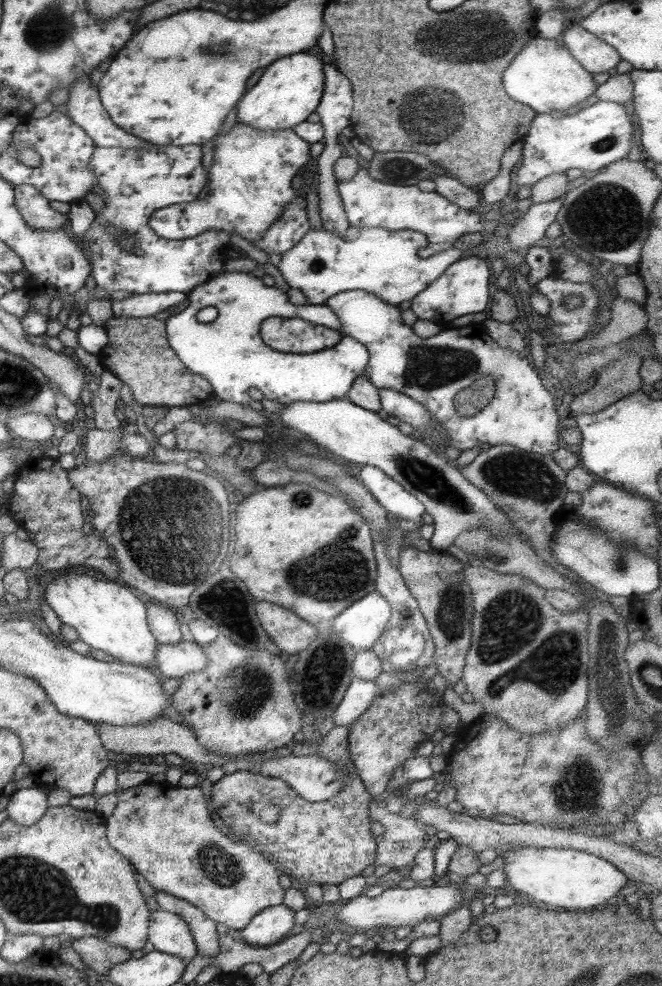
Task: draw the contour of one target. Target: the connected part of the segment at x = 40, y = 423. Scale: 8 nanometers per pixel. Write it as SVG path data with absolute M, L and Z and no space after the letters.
M25 414L4 421L9 433L38 443L51 439L55 428L46 417L37 414Z

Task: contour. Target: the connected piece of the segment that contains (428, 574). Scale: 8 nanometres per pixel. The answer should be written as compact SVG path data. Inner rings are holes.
M407 545L398 554L396 569L410 595L416 600L418 609L426 622L434 643L432 660L436 672L446 680L446 688L452 688L460 679L464 658L471 643L471 619L473 614L470 588L463 578L463 567L455 559L445 556L445 552L428 553Z

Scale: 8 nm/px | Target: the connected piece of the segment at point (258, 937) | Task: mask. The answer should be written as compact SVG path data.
M279 904L261 910L242 928L242 942L252 947L265 947L279 943L294 930L293 910Z

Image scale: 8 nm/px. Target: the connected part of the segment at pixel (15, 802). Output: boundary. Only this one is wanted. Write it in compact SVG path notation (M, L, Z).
M37 785L16 789L10 796L5 810L9 819L21 826L35 824L48 808L46 790Z

